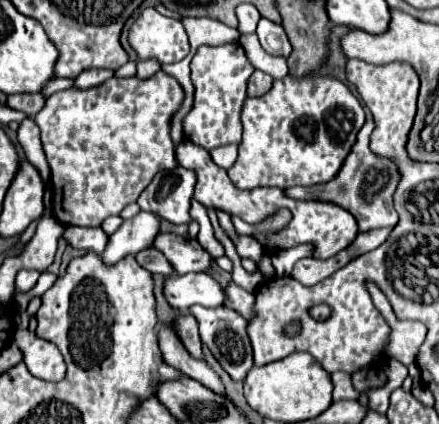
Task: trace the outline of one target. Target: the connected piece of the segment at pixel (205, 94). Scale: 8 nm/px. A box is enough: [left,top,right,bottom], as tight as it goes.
[182,43,254,151]

